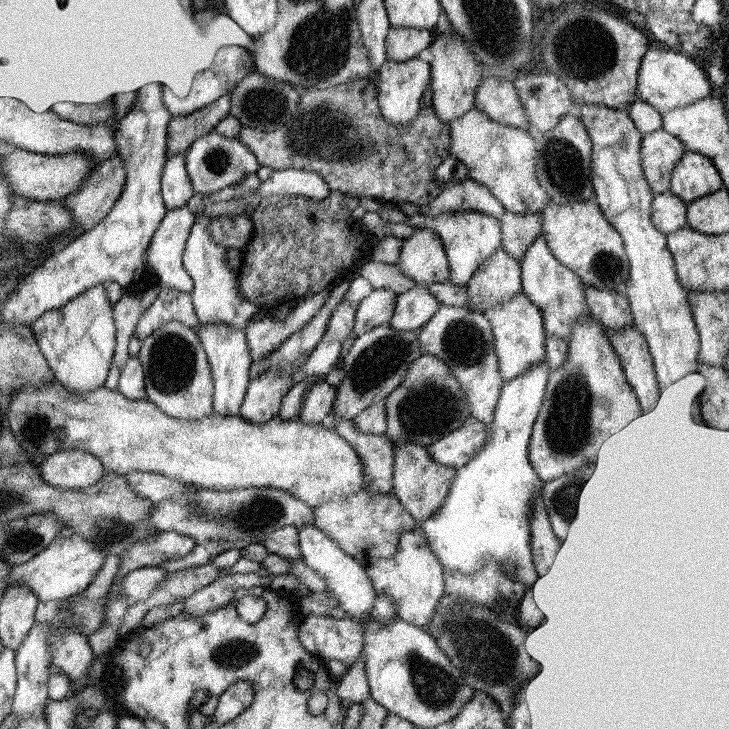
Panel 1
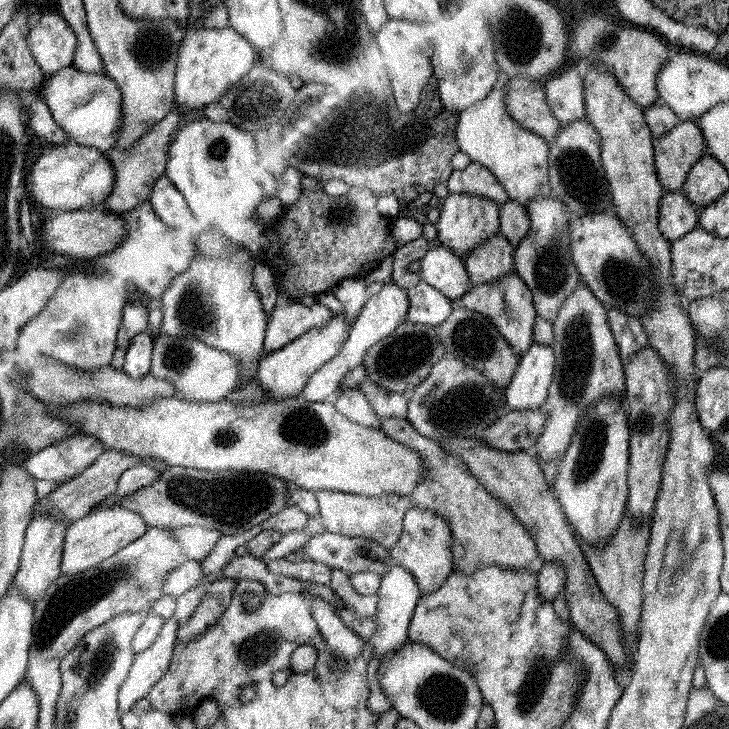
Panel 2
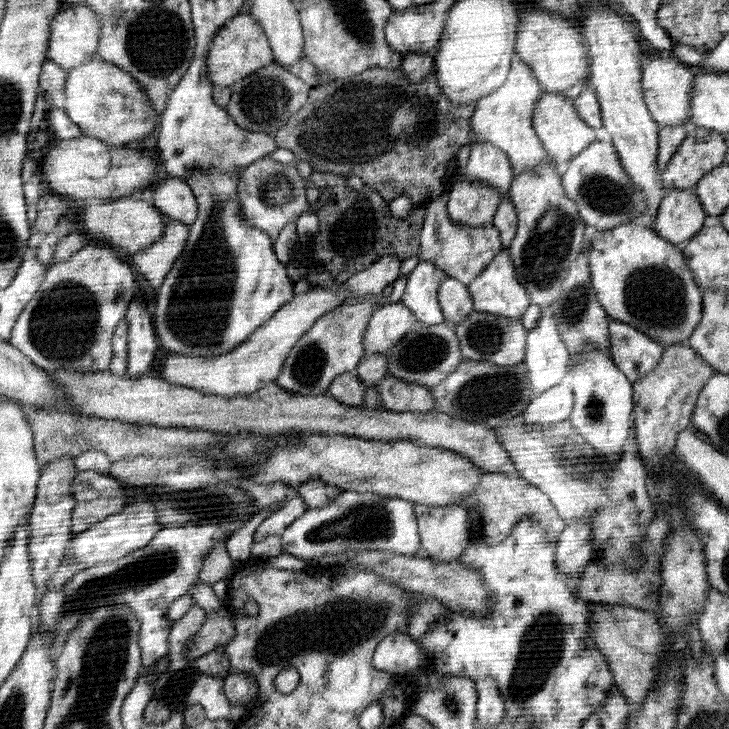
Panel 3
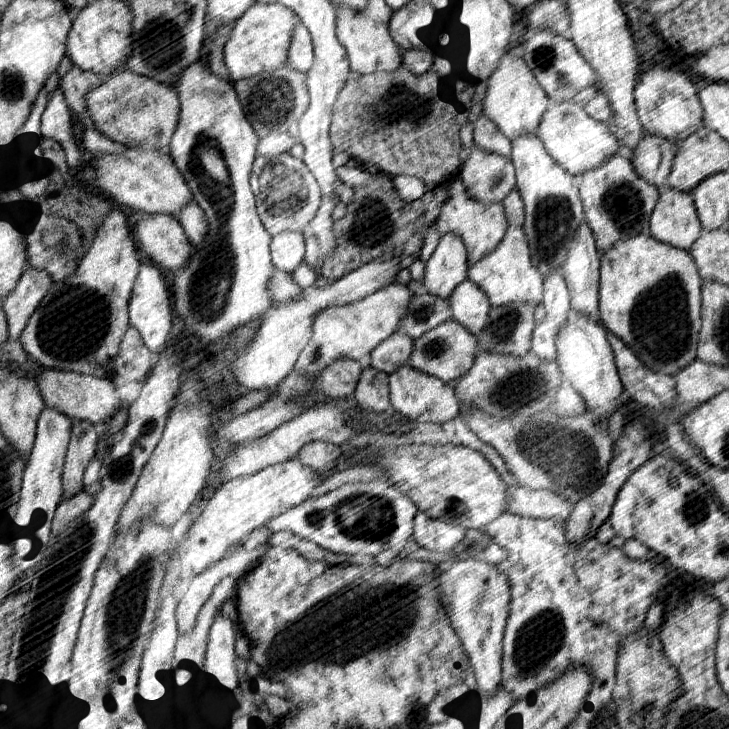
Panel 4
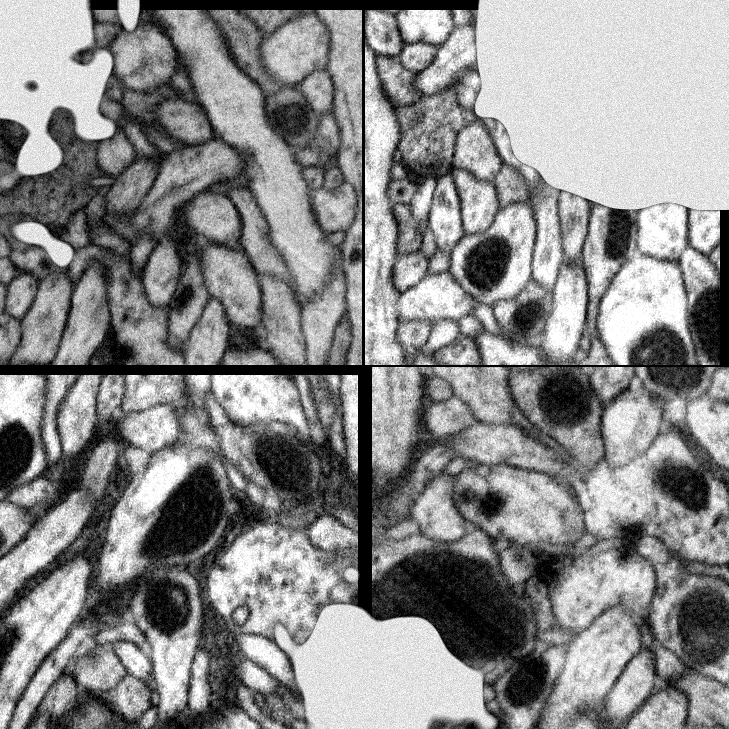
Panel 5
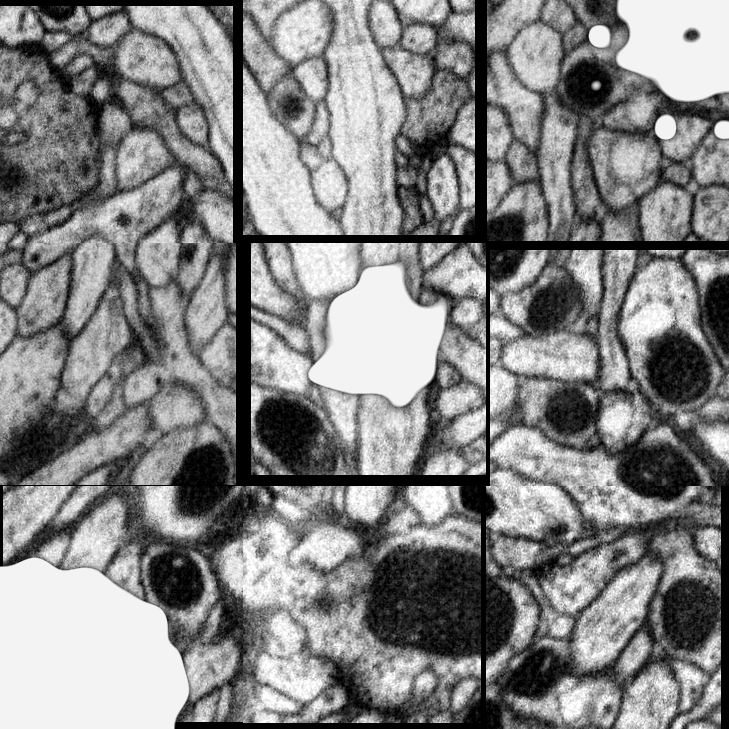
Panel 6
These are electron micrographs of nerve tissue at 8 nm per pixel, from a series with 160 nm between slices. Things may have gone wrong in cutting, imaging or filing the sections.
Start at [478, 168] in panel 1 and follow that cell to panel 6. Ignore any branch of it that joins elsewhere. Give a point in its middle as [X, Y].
[537, 57]

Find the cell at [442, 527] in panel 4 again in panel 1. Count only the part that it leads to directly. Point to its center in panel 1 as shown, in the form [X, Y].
[415, 576]

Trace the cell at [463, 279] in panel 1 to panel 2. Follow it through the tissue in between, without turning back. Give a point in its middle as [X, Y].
[466, 221]

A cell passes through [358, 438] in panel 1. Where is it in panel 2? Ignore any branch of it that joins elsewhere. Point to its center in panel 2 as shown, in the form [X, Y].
[352, 404]

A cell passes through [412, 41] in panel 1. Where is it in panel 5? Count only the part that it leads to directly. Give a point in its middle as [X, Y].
[429, 20]

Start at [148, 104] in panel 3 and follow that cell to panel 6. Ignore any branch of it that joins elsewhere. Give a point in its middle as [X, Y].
[192, 119]

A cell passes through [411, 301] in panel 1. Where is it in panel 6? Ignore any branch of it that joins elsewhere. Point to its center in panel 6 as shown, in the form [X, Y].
[443, 189]

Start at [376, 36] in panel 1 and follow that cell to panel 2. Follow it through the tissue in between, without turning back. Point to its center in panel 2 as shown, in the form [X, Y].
[372, 4]

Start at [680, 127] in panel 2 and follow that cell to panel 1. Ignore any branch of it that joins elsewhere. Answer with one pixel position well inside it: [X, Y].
[662, 151]

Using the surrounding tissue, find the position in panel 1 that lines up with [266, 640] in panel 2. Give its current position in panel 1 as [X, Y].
[265, 642]

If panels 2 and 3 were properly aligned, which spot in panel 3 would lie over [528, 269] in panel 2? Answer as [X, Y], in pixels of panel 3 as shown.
[517, 276]

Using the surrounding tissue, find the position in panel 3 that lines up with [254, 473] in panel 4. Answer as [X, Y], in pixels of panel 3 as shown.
[248, 485]

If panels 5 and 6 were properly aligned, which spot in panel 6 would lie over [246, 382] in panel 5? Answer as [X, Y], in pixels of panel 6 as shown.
[260, 361]

